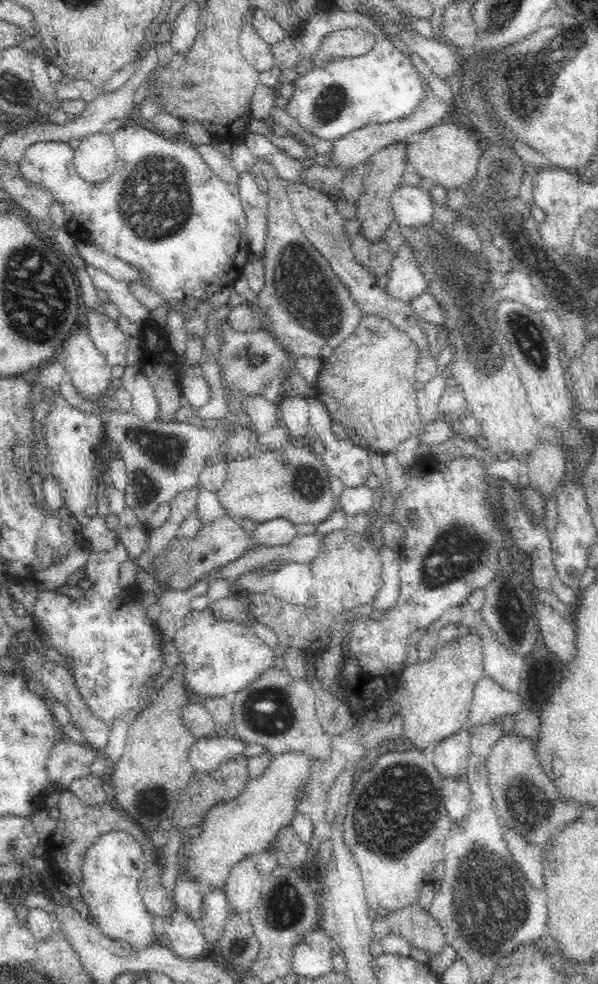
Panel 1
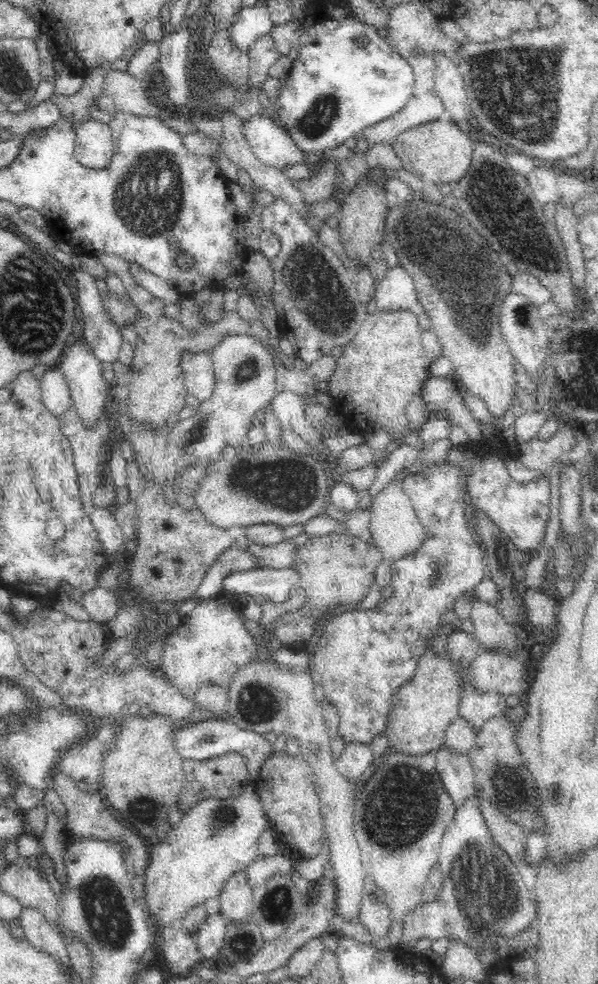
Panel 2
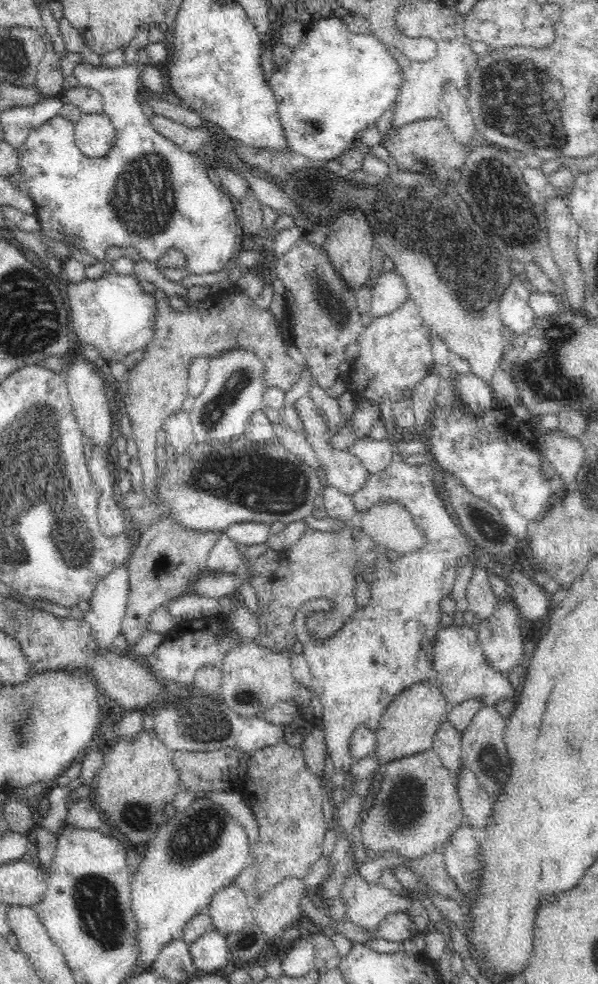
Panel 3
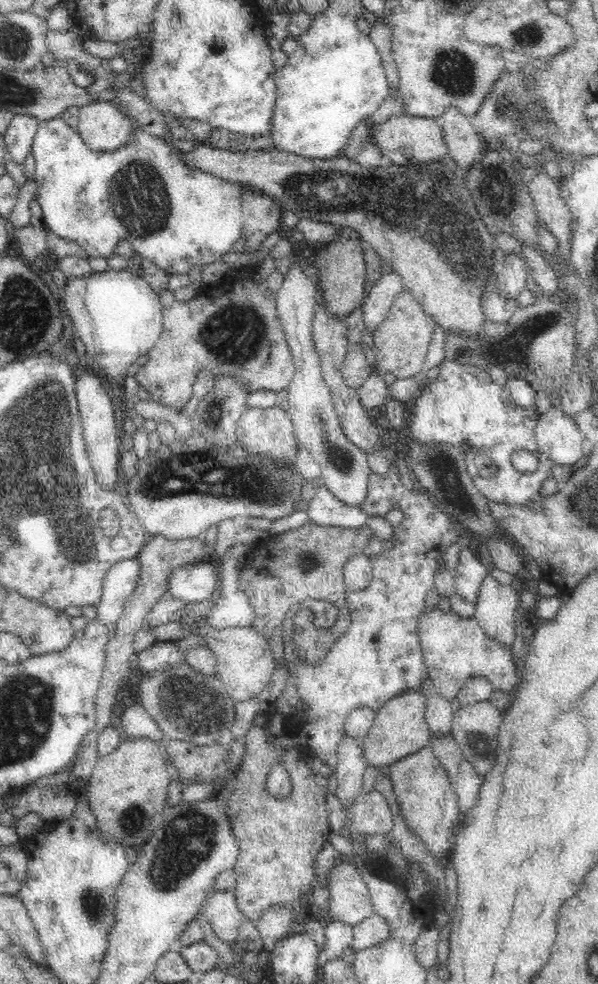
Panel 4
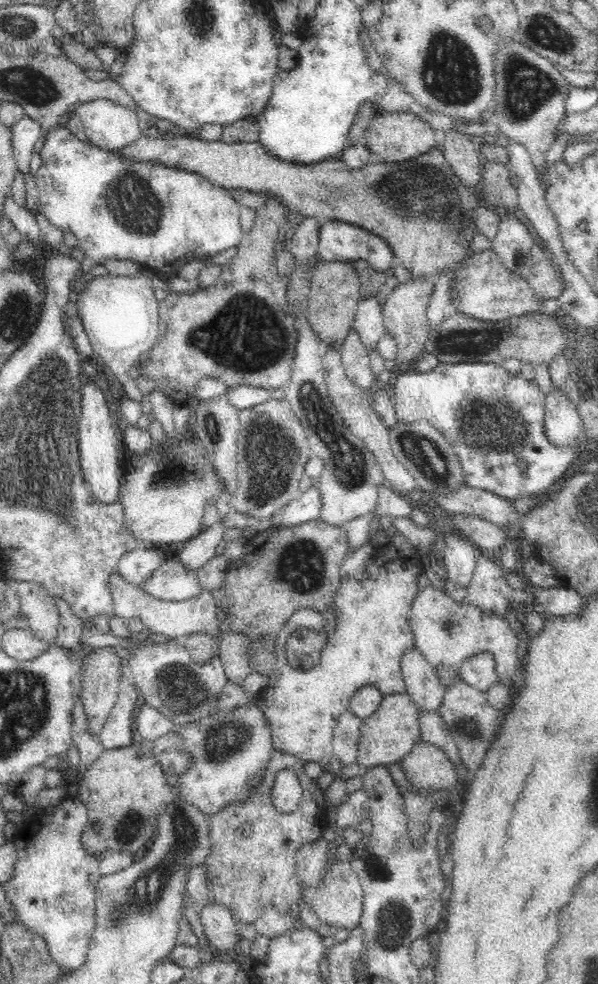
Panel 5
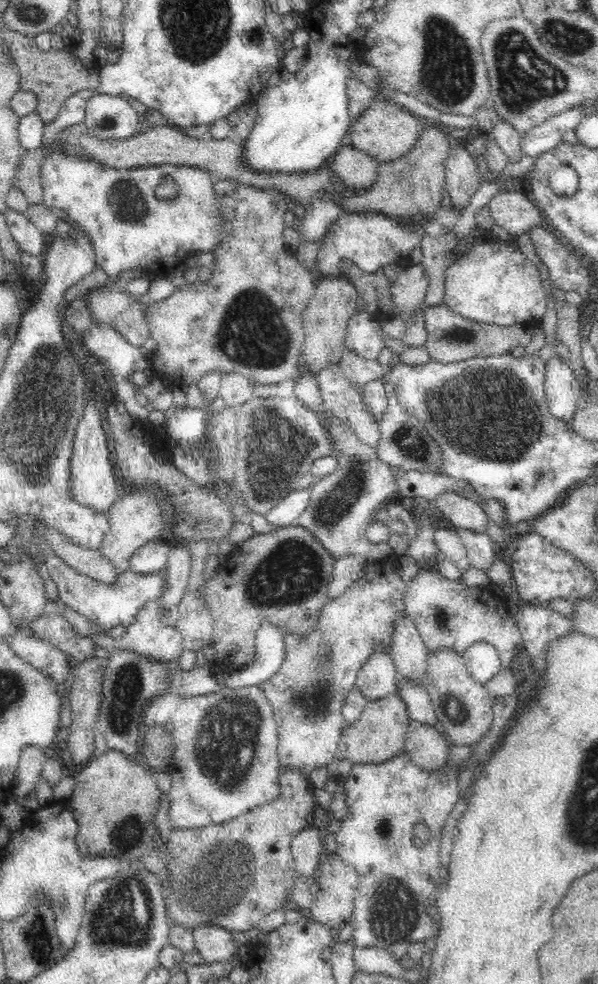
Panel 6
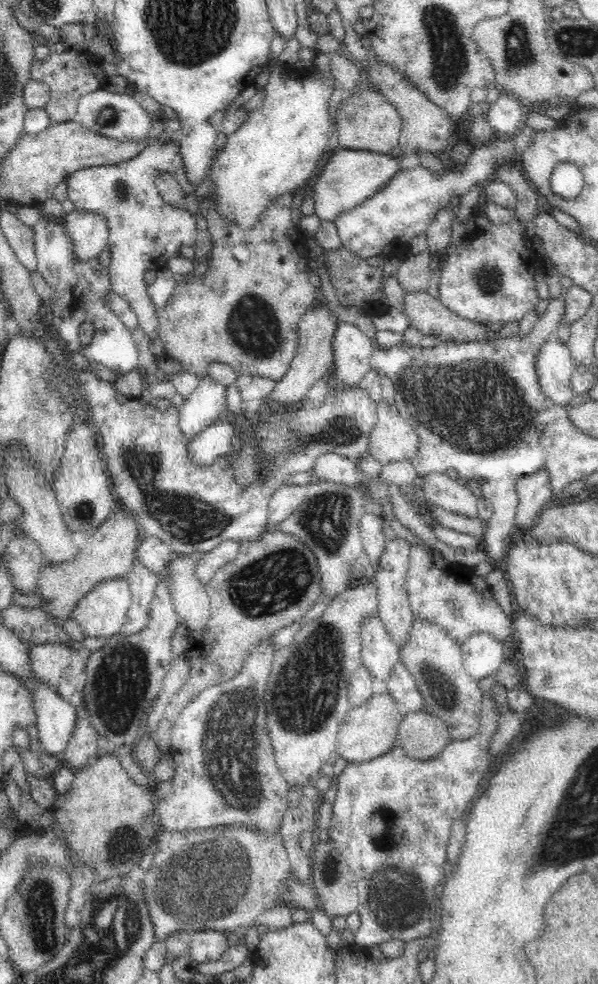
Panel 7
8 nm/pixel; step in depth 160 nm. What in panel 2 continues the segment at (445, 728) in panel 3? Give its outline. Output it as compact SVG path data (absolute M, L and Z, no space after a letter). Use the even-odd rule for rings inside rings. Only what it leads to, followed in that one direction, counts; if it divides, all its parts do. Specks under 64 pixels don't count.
M446 745L438 749L436 770L445 791L458 804L472 795L476 784L474 769L468 755L450 751Z

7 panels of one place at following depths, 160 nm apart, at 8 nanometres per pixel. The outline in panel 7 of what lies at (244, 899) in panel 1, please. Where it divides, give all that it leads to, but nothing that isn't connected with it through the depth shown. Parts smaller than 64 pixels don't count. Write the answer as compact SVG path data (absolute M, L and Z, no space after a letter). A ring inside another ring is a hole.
M208 929L191 933L189 953L197 963L218 960L228 947L228 938L223 931Z

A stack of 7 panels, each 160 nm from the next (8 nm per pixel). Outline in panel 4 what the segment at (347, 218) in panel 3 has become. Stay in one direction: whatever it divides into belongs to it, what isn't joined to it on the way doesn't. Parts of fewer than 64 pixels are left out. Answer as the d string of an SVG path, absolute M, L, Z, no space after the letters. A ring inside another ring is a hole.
M344 228L344 231L346 231L346 235L342 235L339 239L336 239L335 241L332 241L329 246L326 246L324 250L318 254L318 258L316 258L316 266L317 266L317 272L319 273L318 276L318 282L320 282L320 287L322 287L322 295L324 295L324 298L322 298L322 303L324 303L324 307L330 311L330 313L334 313L334 315L338 315L338 317L342 317L342 319L347 318L347 316L354 310L360 307L363 304L363 301L365 300L366 294L365 294L365 277L367 274L366 264L365 264L365 257L364 257L364 251L366 249L365 243L360 238L360 235L358 233L353 232L350 230L350 234L347 234L347 229Z

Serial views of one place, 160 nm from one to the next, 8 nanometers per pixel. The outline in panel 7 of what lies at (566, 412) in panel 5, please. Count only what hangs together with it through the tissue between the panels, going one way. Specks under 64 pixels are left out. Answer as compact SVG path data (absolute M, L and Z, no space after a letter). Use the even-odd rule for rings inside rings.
M556 336L548 338L542 344L542 348L538 350L538 356L536 356L536 374L538 375L541 391L544 396L547 396L549 402L562 407L570 404L570 401L575 397L571 383L574 367L568 344L565 345Z

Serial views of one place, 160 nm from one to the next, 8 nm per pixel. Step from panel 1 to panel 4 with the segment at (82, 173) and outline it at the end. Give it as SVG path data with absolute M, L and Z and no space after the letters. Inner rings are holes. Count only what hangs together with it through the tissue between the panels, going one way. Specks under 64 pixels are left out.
M98 102L80 107L76 131L84 145L98 153L118 150L138 131L138 122L121 113L112 102Z

